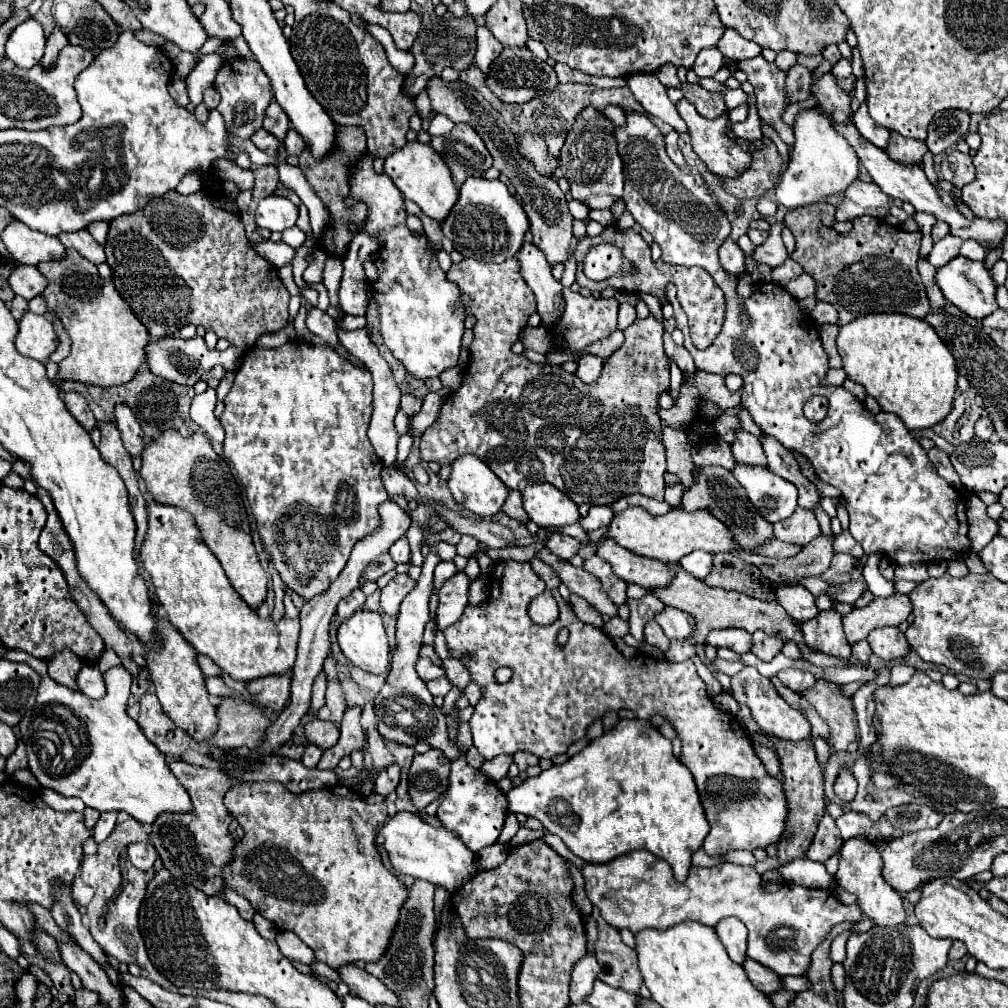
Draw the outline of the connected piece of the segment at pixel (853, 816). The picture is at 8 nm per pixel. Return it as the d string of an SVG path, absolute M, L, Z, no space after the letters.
M848 810L844 816L840 816L840 818L836 820L836 824L838 824L838 828L840 828L844 840L856 838L856 834L858 834L858 836L866 834L866 836L872 838L872 840L878 838L878 828L874 826L874 822L872 822L866 814L858 814L858 812Z

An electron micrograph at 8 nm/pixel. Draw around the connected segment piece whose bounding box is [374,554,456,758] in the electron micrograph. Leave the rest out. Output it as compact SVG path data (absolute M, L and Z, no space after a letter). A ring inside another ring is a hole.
M430 554L430 556L424 558L422 576L418 578L412 594L408 594L408 598L404 598L404 602L400 606L400 614L398 614L398 620L396 620L398 644L396 644L396 652L392 656L388 680L376 696L374 712L376 712L376 728L384 736L386 742L396 742L396 744L402 744L402 746L414 746L416 742L426 740L426 744L430 744L432 748L442 750L448 758L454 758L456 748L448 742L448 736L444 734L444 714L442 714L440 708L434 706L432 694L428 692L426 682L420 680L420 676L414 670L414 666L418 662L418 650L420 650L420 644L422 644L422 632L424 632L426 622L430 620L428 600L430 600L430 592L432 592L434 566L438 562L440 562L440 558L436 554Z

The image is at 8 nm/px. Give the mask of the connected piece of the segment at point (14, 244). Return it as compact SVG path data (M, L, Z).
M12 220L4 228L2 242L8 254L12 254L12 260L18 264L38 264L48 260L60 260L64 254L64 246L58 242L56 236L30 230L20 220Z

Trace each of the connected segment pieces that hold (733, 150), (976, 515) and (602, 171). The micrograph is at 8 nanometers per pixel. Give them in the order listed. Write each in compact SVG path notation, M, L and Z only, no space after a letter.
M682 98L678 104L676 104L676 110L678 114L682 116L682 120L688 124L688 134L690 134L690 140L692 140L692 146L694 146L694 152L700 156L700 160L708 166L710 172L718 174L718 176L726 176L726 178L736 178L740 176L748 166L750 166L750 154L748 152L742 152L736 142L726 134L727 119L725 117L716 118L716 120L708 120L708 118L702 118L694 104L690 104L686 98Z
M970 496L966 516L968 516L968 524L970 524L968 536L972 542L972 550L978 552L992 540L992 536L998 534L998 524L988 518L986 504L978 496Z
M588 108L574 122L562 146L562 154L560 154L562 176L570 182L570 192L574 200L584 202L590 210L608 208L622 196L624 174L622 174L620 156L616 154L616 142L612 140L612 130L614 126L602 116L602 112Z

